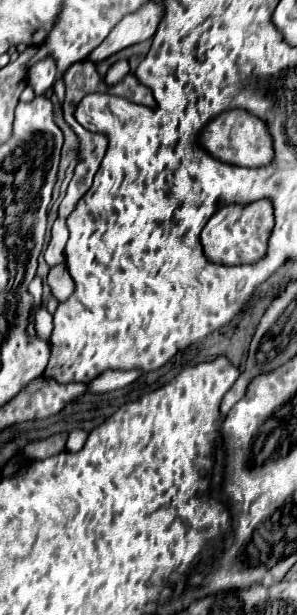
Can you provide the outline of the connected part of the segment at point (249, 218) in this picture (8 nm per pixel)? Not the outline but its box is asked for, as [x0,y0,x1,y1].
[201,199,273,265]

